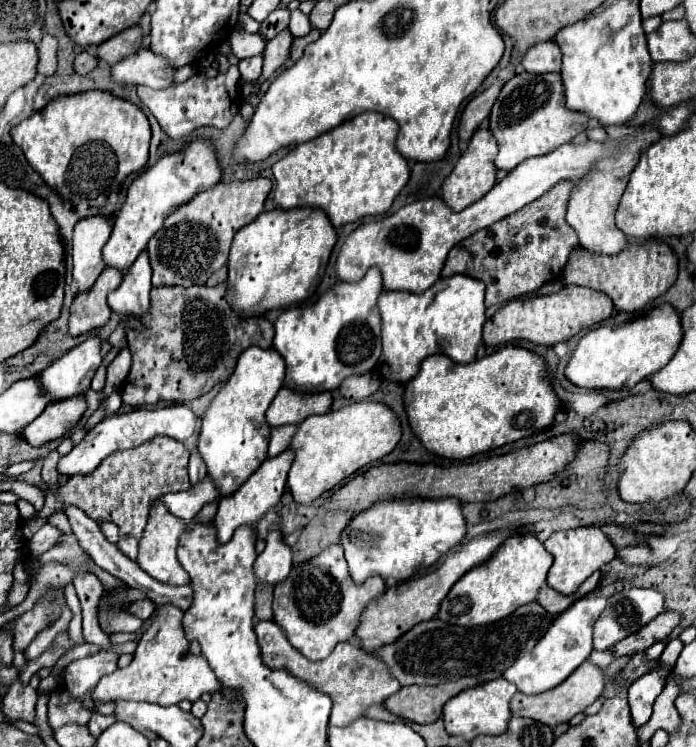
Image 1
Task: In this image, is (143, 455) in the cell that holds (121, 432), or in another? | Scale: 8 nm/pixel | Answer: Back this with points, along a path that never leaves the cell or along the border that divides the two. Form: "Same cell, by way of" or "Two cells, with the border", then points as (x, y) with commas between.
Two cells, with the border (86, 474), (93, 472), (104, 458), (110, 457), (110, 454), (137, 448), (146, 440), (158, 436), (167, 436), (175, 438), (180, 442), (185, 442)

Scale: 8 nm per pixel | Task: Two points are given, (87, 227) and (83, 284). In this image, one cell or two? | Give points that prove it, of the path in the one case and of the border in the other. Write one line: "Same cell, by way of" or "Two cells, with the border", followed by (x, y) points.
Same cell, by way of (87, 256)

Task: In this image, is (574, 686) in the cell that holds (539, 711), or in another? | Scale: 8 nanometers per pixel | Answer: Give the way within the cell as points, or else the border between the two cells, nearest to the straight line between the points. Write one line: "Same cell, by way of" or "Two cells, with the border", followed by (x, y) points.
Same cell, by way of (556, 702)

